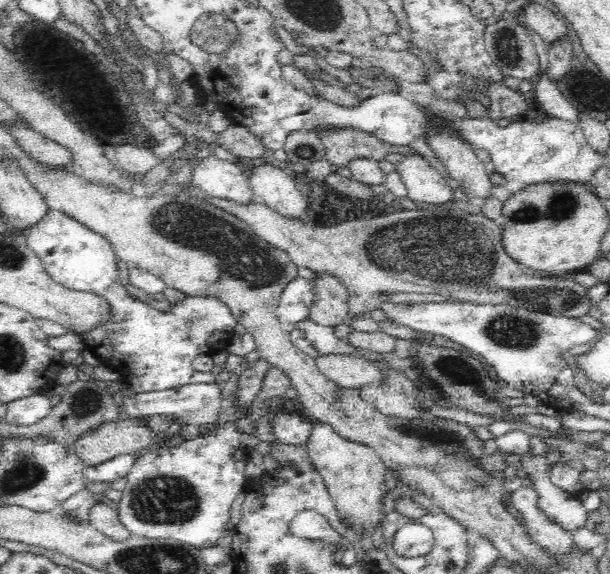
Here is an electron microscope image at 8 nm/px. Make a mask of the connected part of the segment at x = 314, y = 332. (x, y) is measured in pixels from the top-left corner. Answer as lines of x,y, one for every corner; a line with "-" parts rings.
308,319
297,323
295,329
302,332
304,340
312,344
319,356
335,354
360,357
354,352
354,347
350,343
336,336
332,327
322,327

